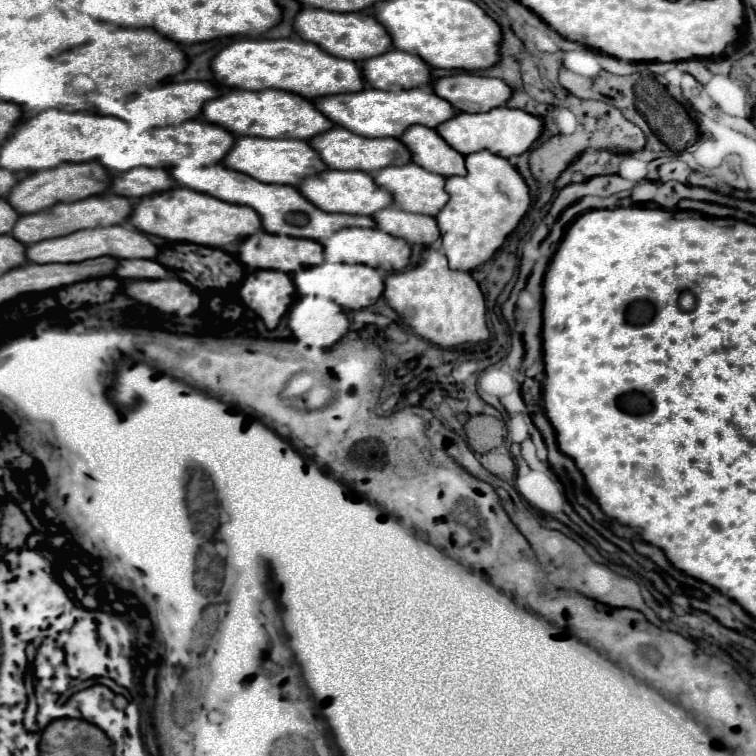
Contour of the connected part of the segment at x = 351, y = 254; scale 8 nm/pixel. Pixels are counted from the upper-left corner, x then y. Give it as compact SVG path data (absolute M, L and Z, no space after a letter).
M346 227L336 231L336 235L328 237L324 243L324 259L338 263L364 263L368 267L376 267L380 271L400 271L410 263L410 245L404 239L396 239L380 229L360 229Z

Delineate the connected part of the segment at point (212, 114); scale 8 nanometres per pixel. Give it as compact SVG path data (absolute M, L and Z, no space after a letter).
M230 89L220 97L208 101L202 107L202 115L208 123L224 127L234 137L288 137L288 139L310 139L322 131L334 127L330 119L326 119L310 101L300 99L300 95L292 95L288 91L266 89L248 91Z

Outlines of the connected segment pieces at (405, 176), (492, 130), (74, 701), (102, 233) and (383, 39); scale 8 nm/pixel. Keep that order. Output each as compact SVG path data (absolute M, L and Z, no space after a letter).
M416 163L404 167L384 167L374 173L376 183L392 191L394 207L402 211L416 211L422 215L436 215L448 201L444 191L444 177L422 169Z
M494 107L486 113L456 113L452 119L440 123L436 127L436 133L458 153L470 155L476 151L490 151L500 157L514 157L528 151L528 147L540 137L542 133L542 119L536 115L530 115L520 109L510 107Z
M80 691L68 699L62 709L62 717L78 717L84 721L90 721L94 725L104 727L106 733L110 733L110 727L116 723L124 723L124 711L118 711L112 705L114 693L112 691Z
M112 225L112 227L94 227L70 233L66 237L56 237L48 241L40 241L26 247L26 257L32 263L46 265L46 263L80 263L86 259L96 257L114 257L114 259L156 259L158 249L148 241L148 237L132 227Z
M300 9L298 15L294 17L294 31L302 39L316 43L322 51L328 51L330 55L336 55L340 59L350 59L356 63L382 55L388 49L392 49L392 41L388 33L368 11L332 13L324 9Z

